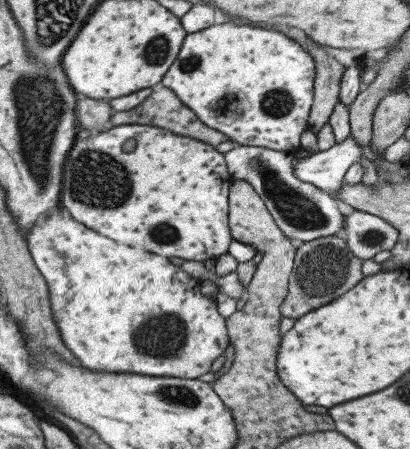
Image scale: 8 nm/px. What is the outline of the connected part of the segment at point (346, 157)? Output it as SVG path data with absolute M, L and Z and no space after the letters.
M350 133L333 147L306 157L295 156L294 172L301 181L313 184L335 198L344 183L347 170L366 156L372 157L371 147L357 143Z

